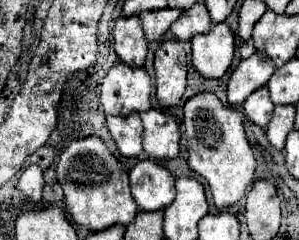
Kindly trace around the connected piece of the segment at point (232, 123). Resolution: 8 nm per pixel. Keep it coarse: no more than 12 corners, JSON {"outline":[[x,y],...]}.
{"outline":[[211,92],[185,102],[189,168],[215,206],[239,202],[255,156],[243,114]]}

